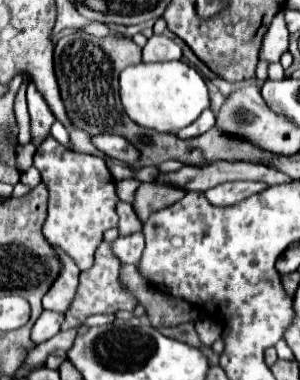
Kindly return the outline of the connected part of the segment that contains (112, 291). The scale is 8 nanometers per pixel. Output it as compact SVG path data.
M102 242L96 250L94 256L94 266L86 272L80 272L80 282L78 282L78 290L74 296L74 302L70 304L70 310L66 312L66 320L62 324L62 330L70 330L76 326L82 326L84 320L92 314L114 314L118 310L134 310L136 308L136 300L132 298L132 294L128 294L120 282L118 282L118 272L120 272L120 260L110 252L110 246L106 242Z

